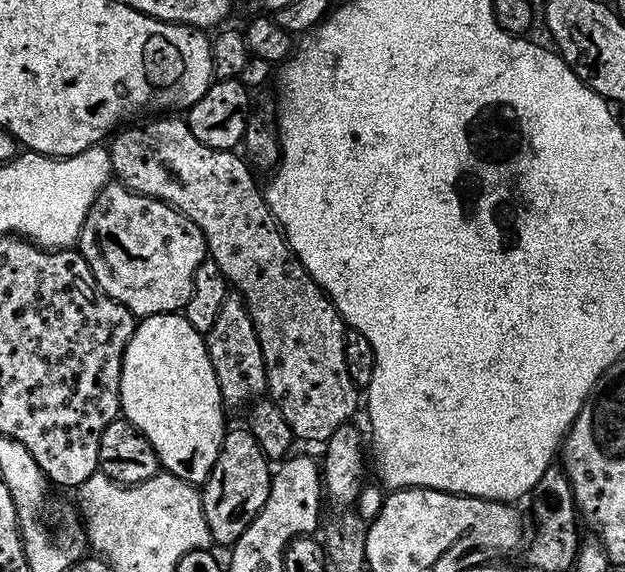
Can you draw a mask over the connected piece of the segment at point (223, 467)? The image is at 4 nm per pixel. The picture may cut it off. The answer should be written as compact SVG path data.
M231 431L222 445L222 457L214 468L204 488L205 512L208 526L219 545L229 545L241 538L238 528L245 531L247 525L263 511L268 502L272 479L272 464L267 460L257 440L249 431Z

